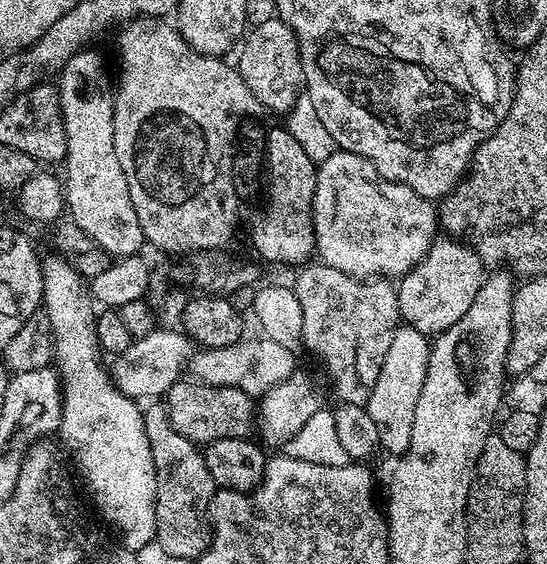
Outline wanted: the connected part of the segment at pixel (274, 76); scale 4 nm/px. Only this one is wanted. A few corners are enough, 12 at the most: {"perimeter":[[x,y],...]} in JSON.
{"perimeter":[[279,18],[244,37],[254,101],[288,113],[305,87],[295,34]]}

